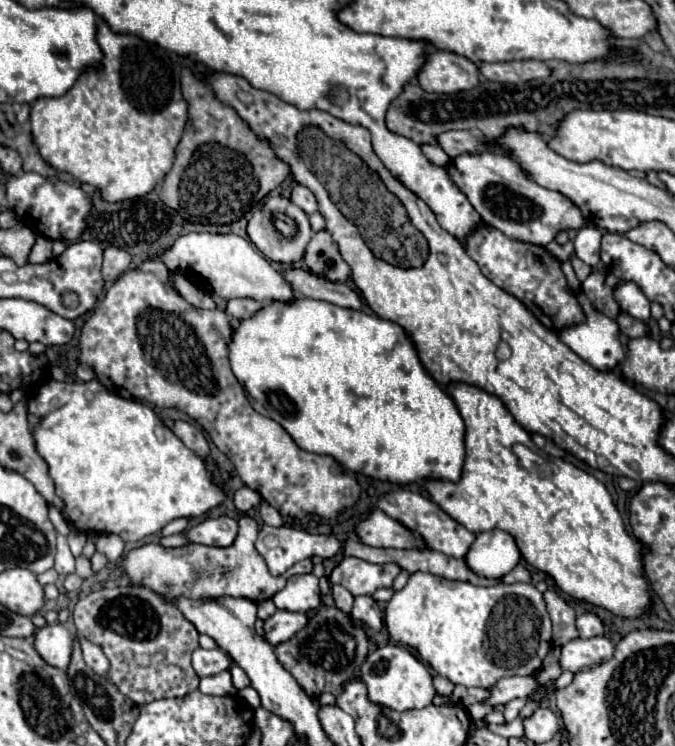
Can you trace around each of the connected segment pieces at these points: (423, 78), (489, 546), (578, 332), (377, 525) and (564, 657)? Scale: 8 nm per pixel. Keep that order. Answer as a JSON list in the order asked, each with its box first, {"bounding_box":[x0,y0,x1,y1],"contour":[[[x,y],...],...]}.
[{"bounding_box":[417,52,479,92],"contour":[[[429,52],[425,66],[417,76],[421,88],[427,92],[461,92],[477,88],[479,84],[479,66],[465,56],[455,52]]]},{"bounding_box":[463,528,521,578],"contour":[[[495,528],[479,532],[463,560],[477,576],[501,578],[519,564],[521,554],[513,536]]]},{"bounding_box":[557,292,623,372],"contour":[[[577,292],[577,300],[585,312],[585,322],[581,324],[573,324],[569,328],[561,328],[557,332],[559,340],[565,342],[575,354],[579,354],[587,364],[591,364],[593,368],[607,372],[607,370],[615,370],[617,364],[623,362],[623,346],[619,340],[619,326],[615,320],[599,314],[593,310],[591,302],[587,299],[584,293]]]},{"bounding_box":[355,510,423,550],"contour":[[[373,510],[365,520],[357,522],[355,534],[363,544],[369,544],[375,548],[405,548],[405,550],[423,548],[423,542],[415,532],[391,520],[381,510]]]},{"bounding_box":[561,636,613,672],"contour":[[[595,636],[589,640],[575,638],[561,648],[561,670],[579,672],[583,668],[591,668],[609,660],[613,656],[613,644],[607,636]]]}]

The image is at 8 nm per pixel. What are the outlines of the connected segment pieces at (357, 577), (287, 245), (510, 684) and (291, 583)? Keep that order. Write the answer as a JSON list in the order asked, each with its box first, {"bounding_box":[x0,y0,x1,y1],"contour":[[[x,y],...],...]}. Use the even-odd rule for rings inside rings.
[{"bounding_box":[329,558,401,596],"contour":[[[343,558],[329,574],[331,584],[341,584],[353,596],[371,596],[377,588],[389,588],[401,572],[397,564],[369,564],[361,558]]]},{"bounding_box":[247,196,313,264],"contour":[[[271,196],[265,200],[263,208],[259,214],[253,214],[253,218],[249,220],[249,226],[247,226],[247,234],[251,238],[251,242],[257,246],[257,250],[271,262],[279,262],[279,264],[293,264],[293,262],[299,262],[303,256],[305,256],[305,244],[311,240],[313,236],[313,230],[309,226],[309,218],[305,212],[301,212],[301,208],[297,208],[291,200],[285,200],[281,196]],[[275,214],[285,214],[289,218],[295,220],[297,224],[297,234],[295,238],[285,238],[275,226],[273,226],[273,216]]]},{"bounding_box":[485,676,537,706],"contour":[[[511,676],[505,680],[497,680],[497,684],[493,684],[493,688],[487,688],[487,690],[489,690],[489,698],[485,700],[485,704],[499,706],[515,698],[537,694],[537,682],[533,676]]]},{"bounding_box":[273,574,321,612],"contour":[[[301,574],[287,580],[285,588],[273,596],[273,602],[279,610],[291,612],[309,612],[317,610],[321,604],[319,580],[313,574]]]}]

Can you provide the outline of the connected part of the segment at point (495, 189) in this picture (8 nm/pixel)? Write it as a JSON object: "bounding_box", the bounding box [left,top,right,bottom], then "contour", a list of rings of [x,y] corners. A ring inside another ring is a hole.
{"bounding_box":[447,150,585,246],"contour":[[[485,150],[479,154],[461,154],[447,164],[449,178],[469,198],[487,226],[501,230],[511,240],[547,246],[561,230],[579,230],[585,220],[581,210],[561,192],[535,184],[511,156]]]}

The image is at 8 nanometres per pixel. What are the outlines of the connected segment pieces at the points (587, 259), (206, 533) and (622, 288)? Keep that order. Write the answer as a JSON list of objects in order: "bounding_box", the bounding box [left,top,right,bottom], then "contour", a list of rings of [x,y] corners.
[{"bounding_box":[575,226,601,266],"contour":[[[583,226],[575,240],[575,256],[583,260],[587,266],[597,266],[599,264],[599,246],[601,246],[601,232],[595,226]]]},{"bounding_box":[187,516,237,546],"contour":[[[229,516],[205,518],[187,532],[189,542],[199,542],[207,546],[231,546],[237,536],[237,522]]]},{"bounding_box":[613,284,649,324],"contour":[[[617,284],[613,290],[613,298],[619,304],[623,312],[633,316],[635,320],[641,320],[643,324],[649,324],[649,300],[639,290],[637,284]]]}]

